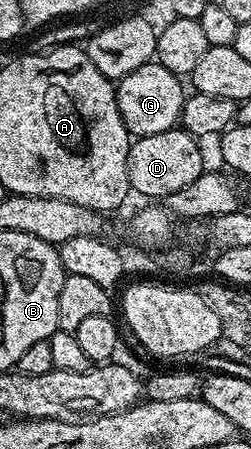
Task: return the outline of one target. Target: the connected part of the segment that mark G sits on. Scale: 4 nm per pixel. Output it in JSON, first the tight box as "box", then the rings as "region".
{"box":[115,59,185,138],"region":[[[155,59],[137,67],[137,71],[118,78],[115,85],[117,107],[132,138],[161,135],[161,131],[169,131],[180,124],[185,92],[183,93],[183,85],[179,81],[182,81],[180,74],[169,71],[169,67],[159,64]]]}

